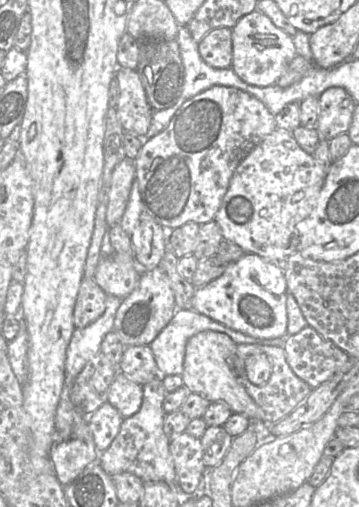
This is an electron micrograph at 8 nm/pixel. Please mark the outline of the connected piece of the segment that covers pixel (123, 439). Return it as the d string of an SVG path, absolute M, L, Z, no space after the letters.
M161 375L143 385L141 408L134 415L123 419L119 433L111 445L99 454L98 463L108 475L129 472L141 478L143 482L165 482L177 487L174 461L169 449L171 440L163 430L166 416L163 401L166 394Z

